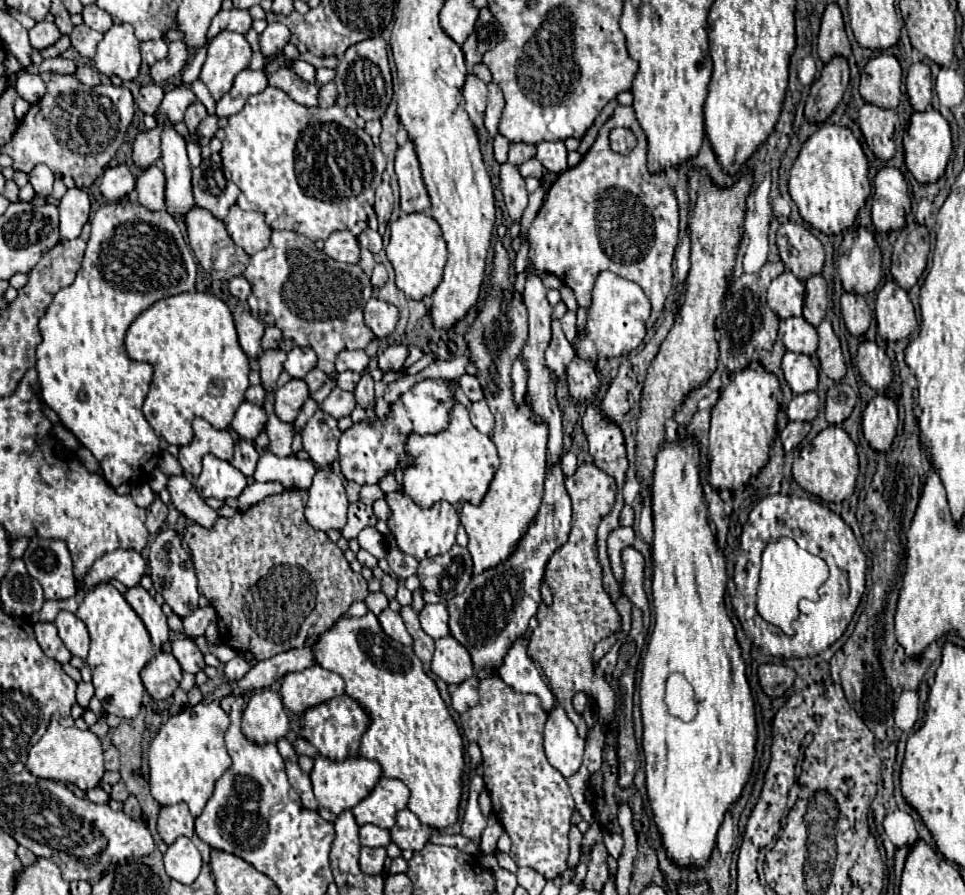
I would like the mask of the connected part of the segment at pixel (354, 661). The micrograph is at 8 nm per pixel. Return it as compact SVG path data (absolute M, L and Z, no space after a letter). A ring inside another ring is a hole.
M369 611L363 617L339 617L329 629L319 633L311 641L315 663L323 669L335 671L345 681L345 693L357 701L369 715L369 727L361 737L359 755L365 759L377 759L383 775L403 781L411 791L409 809L421 819L423 825L443 829L457 821L457 809L461 799L461 775L463 775L463 739L455 721L451 719L447 705L443 703L435 681L423 671L421 661L411 647L393 641L381 629L377 617Z

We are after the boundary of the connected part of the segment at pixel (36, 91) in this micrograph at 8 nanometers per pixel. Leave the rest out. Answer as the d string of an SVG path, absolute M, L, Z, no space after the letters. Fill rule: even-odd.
M23 73L17 79L15 89L17 89L17 95L23 97L27 103L37 103L43 97L43 93L45 93L45 83L35 73Z

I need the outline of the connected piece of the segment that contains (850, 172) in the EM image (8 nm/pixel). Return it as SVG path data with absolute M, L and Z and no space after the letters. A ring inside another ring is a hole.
M825 123L803 143L799 157L791 167L791 199L811 227L827 235L837 235L855 221L857 211L865 205L871 193L867 169L867 157L853 131L849 127Z

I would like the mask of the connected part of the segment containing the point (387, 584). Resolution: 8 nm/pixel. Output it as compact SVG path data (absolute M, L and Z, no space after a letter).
M383 573L383 577L381 577L381 591L383 591L389 599L393 599L395 593L397 593L397 579L391 577L389 573Z

